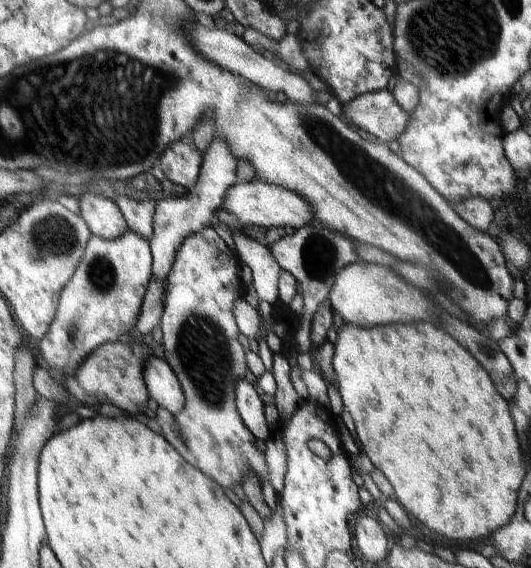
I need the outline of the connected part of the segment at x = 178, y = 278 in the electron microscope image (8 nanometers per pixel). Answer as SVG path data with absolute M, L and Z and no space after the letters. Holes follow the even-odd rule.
M213 226L203 228L198 233L193 233L187 236L185 240L179 245L177 249L172 269L168 274L165 282L165 294L163 300L163 311L162 317L160 320L160 326L156 332L162 332L162 336L159 336L162 339L162 345L164 348L165 356L164 359L167 361L167 364L173 369L173 372L178 376L179 382L182 386L182 391L185 397L184 407L175 414L167 412L166 409L159 408L152 413L157 418L159 426L161 426L161 435L167 440L175 450L189 463L191 466L200 470L205 476L208 476L211 480L214 480L219 486L232 489L233 486L242 486L244 477L249 473L253 473L259 480L260 485L262 486L262 480L265 476L269 476L269 471L267 469L267 463L265 462L265 455L262 453L258 446L255 444L255 436L253 433L244 425L242 418L239 416L236 400L234 395L234 388L236 383L245 378L245 372L247 372L247 365L245 362L245 350L243 346L239 343L237 337L240 334L239 327L237 326L237 321L235 315L233 314L234 302L242 298L244 295L245 286L240 277L240 260L234 252L233 249L227 247L227 244L217 235L217 232L213 229ZM172 424L176 424L179 434L173 430Z

